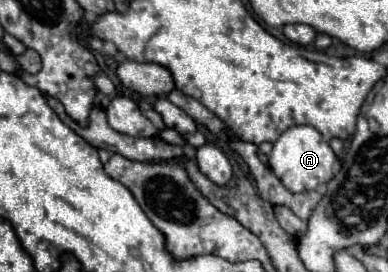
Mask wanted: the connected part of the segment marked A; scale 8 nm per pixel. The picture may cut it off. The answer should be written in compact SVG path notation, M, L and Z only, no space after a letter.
M311 125L289 127L273 143L273 149L269 153L269 165L271 165L273 173L293 193L311 191L311 189L317 189L321 183L331 181L333 163L335 163L335 153L331 151L329 143L321 137L321 133L317 129L313 129Z

